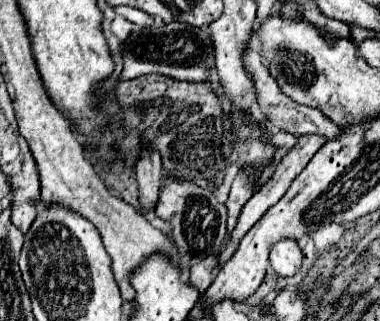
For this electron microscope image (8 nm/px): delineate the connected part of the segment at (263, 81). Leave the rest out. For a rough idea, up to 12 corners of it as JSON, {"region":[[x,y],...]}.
{"region":[[254,45],[244,49],[260,111],[292,133],[336,139],[340,127],[320,111],[280,95]]}

